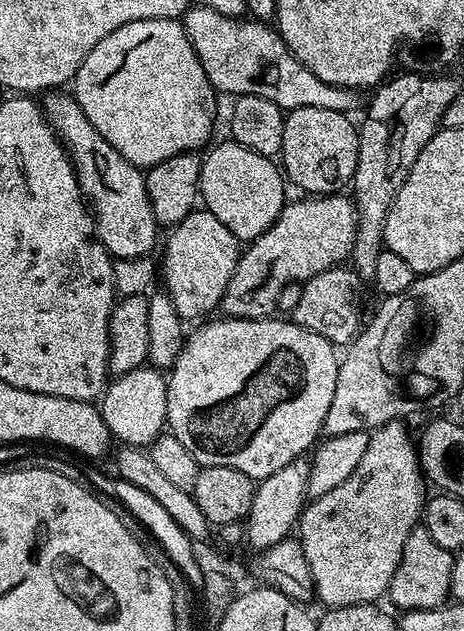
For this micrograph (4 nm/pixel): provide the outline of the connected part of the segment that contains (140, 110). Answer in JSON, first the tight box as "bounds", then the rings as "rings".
{"bounds":[74,19,218,168],"rings":[[[179,19],[139,20],[118,26],[86,54],[76,71],[74,87],[78,106],[94,130],[135,168],[153,168],[166,158],[203,149],[213,139],[218,93],[206,78]]]}

